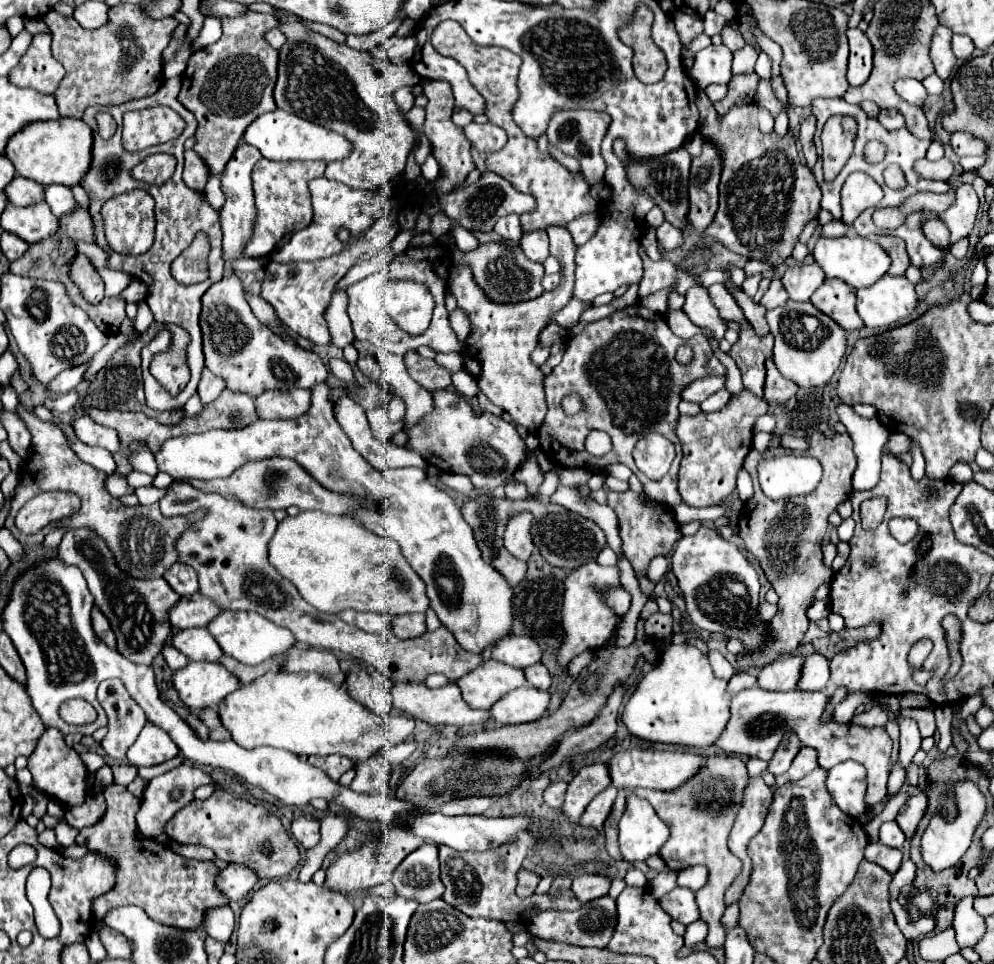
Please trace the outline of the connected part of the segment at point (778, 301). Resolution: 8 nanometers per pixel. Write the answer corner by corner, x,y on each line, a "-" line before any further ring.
772,279
770,289
768,289
766,295
762,297
760,305
766,307
766,309
774,309
774,307
778,307
778,305
784,305
784,303
788,301
788,293
786,293
782,287
784,287
784,285
782,285
780,279

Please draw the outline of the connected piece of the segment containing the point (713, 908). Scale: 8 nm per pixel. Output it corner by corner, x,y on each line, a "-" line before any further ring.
710,757
704,773
696,777
696,781
684,785
684,789
676,789
676,793
656,793
652,789
632,789
632,793
640,799
646,799
656,815
670,827
670,839
662,847
660,857
668,867
680,871
690,865
706,865
710,869
708,883
698,891
696,905
700,909
700,919
708,923
706,945
722,947
726,937
726,927
722,925
724,915
724,891
730,881
740,873
740,859
734,857
726,845
730,829
734,825
736,813
740,809
740,797
744,785
748,783
748,771
740,757

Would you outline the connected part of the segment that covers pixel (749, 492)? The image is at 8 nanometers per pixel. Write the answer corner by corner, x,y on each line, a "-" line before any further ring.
742,469
742,471
740,471
740,477
738,477
738,497
740,497
742,501
748,501
748,499
752,499
752,495
754,495
752,479
750,479
748,471

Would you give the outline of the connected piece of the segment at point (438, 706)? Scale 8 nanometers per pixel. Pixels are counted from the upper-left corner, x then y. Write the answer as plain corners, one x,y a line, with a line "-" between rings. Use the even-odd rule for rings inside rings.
402,683
402,685
394,685
392,689
392,699
394,699
394,707
402,709
406,715
412,715
414,719
432,723
432,725
474,725
474,723
484,723
490,719
488,711
476,711
472,709
460,693
460,687
456,683
446,683
438,689
428,689
424,683

